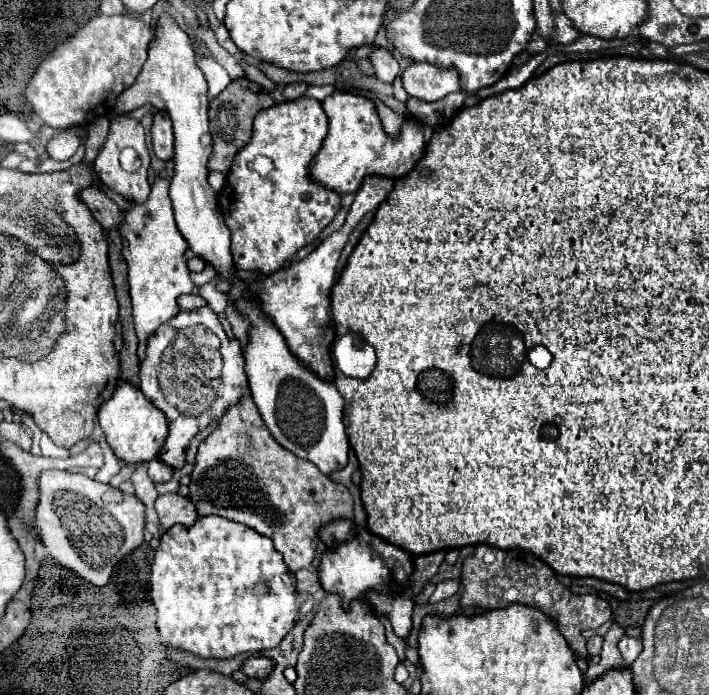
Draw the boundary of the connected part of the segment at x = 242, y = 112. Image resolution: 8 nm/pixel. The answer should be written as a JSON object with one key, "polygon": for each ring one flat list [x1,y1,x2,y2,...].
{"polygon":[[246,78,232,80,226,86,226,90,210,102,208,114,210,114,210,132,212,132,212,140,214,140,214,150,212,150,212,156,210,156,210,162,208,162,210,170,224,172,224,174,230,170,236,152,242,150,250,142,254,116,260,110,270,108,272,104,274,104,274,100,270,98,270,94,262,86,258,86,258,84,254,84]]}

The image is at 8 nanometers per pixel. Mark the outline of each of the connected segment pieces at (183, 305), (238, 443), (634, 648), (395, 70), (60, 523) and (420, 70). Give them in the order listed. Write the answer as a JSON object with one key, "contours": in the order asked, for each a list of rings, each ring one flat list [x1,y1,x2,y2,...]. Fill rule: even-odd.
{"contours":[[[186,294,186,296,180,296,178,298,178,306,180,306,180,310,198,310,198,308,206,306,206,300,200,298,200,296]],[[250,394,244,398,244,404,232,406,212,436,198,446,190,500,196,504,200,516,216,514,272,538,292,572,308,568,314,562,320,528,334,520,354,522,350,492,324,476,314,464,308,464,308,460,284,452,262,424]],[[624,636,620,642,618,642,618,648,620,648,620,654,624,658,626,664,632,664,634,658,640,654,642,650,642,642,640,638,632,638,632,636]],[[372,46,372,54,368,56,368,60,372,62,376,78,382,82,392,82,400,74,398,62,394,60,392,52,388,52,382,46]],[[50,470,40,476,36,530,56,564,70,568,94,586,104,586,116,562,144,542,144,528,146,506,134,494,124,494,84,474]],[[412,62,402,72,402,84,410,96,424,102,434,102,460,90,456,68,440,68,426,62]]]}

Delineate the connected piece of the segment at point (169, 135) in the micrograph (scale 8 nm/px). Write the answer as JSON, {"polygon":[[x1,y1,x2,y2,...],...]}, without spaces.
{"polygon":[[158,112,154,116,152,142,154,142,154,154,160,160,172,160,174,158,174,132,172,132,170,116,166,116,162,112]]}

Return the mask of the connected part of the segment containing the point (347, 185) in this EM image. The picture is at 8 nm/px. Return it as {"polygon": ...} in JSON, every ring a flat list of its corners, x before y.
{"polygon":[[334,92,322,102,322,108,330,120,330,130,320,152,310,164,310,174,314,180,340,194,356,192,366,176,384,176,398,180,406,176,424,156,426,142,422,124,418,120,406,120,398,136,388,136,380,122,376,104,366,96]]}

